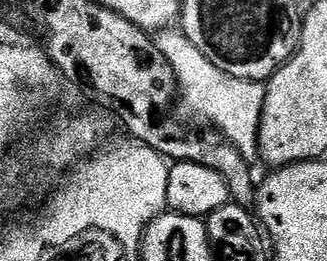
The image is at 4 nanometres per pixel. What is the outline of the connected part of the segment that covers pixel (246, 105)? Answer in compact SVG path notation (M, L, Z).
M170 27L162 29L156 34L157 49L165 56L164 64L175 75L177 80L177 91L179 94L179 109L186 113L184 116L198 117L198 122L220 131L231 142L238 151L242 153L250 163L256 162L259 157L257 147L257 136L261 130L261 116L263 115L263 103L265 102L265 85L260 81L248 81L247 79L235 79L235 75L227 75L227 71L219 71L191 39L180 28Z

